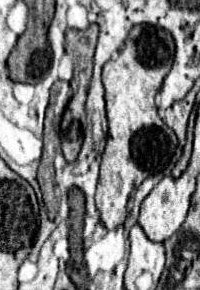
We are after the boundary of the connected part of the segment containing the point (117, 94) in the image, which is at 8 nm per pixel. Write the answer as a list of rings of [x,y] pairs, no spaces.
[[[135,26],[131,28],[119,56],[103,66],[109,136],[101,160],[95,201],[107,230],[123,226],[127,218],[127,202],[135,186],[139,186],[147,176],[163,172],[175,154],[175,132],[159,118],[155,106],[155,94],[173,66],[173,56],[175,42],[167,30],[157,26]]]

